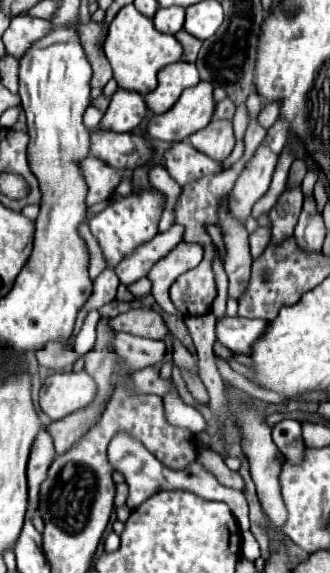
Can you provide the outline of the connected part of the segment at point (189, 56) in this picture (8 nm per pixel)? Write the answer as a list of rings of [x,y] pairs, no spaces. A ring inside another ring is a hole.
[[[185,30],[177,32],[175,38],[177,38],[177,40],[181,42],[181,46],[183,46],[183,60],[185,60],[185,62],[195,62],[195,60],[197,60],[197,52],[199,52],[199,48],[201,48],[201,40],[195,38],[195,36],[191,36],[191,34],[187,34]]]

